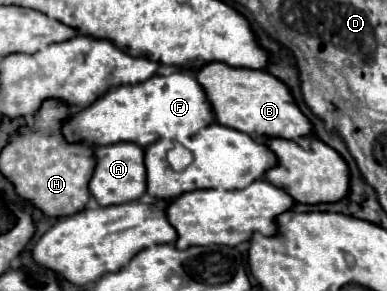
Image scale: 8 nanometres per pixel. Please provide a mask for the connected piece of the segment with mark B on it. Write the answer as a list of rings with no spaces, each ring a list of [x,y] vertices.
[[[206,63],[198,71],[198,81],[204,87],[212,107],[216,121],[220,125],[232,127],[246,135],[256,135],[262,139],[300,139],[312,135],[314,127],[308,117],[296,105],[290,89],[270,75],[268,71],[250,71],[250,69],[236,69],[224,63]]]

